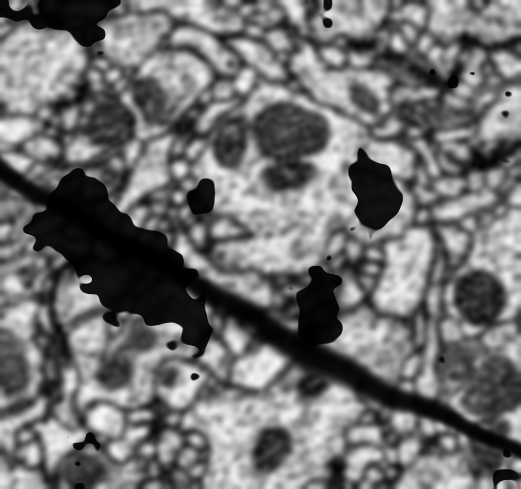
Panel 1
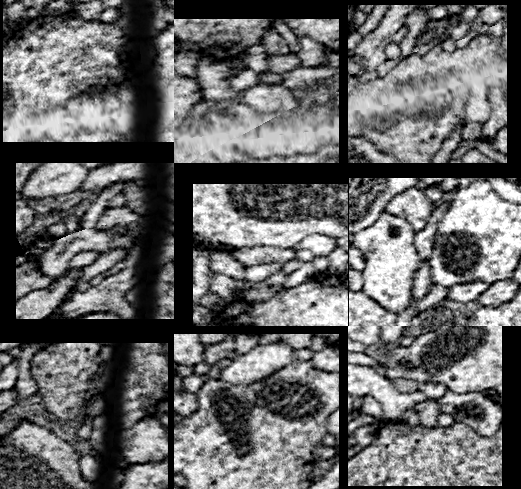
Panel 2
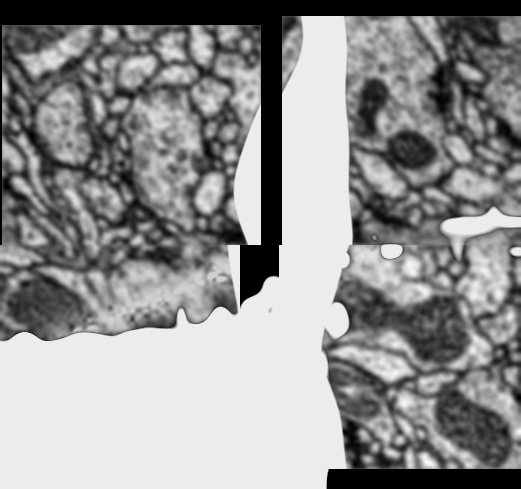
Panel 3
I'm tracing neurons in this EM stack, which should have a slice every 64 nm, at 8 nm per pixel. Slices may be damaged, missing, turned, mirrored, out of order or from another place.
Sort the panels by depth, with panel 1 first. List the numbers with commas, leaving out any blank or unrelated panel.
1, 3, 2

